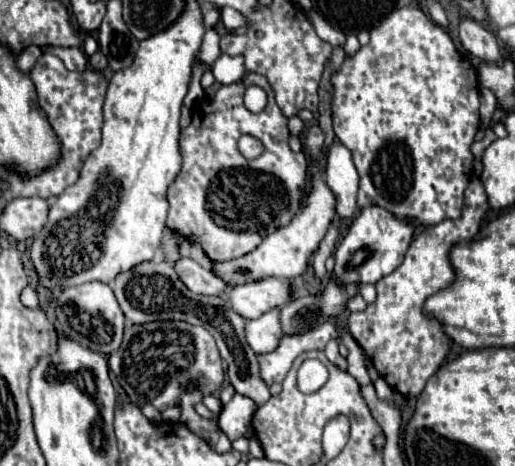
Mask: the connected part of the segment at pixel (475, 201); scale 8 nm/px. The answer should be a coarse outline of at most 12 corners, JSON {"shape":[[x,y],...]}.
{"shape":[[487,195],[417,233],[377,301],[347,319],[393,391],[415,399],[453,345],[425,317],[455,281],[449,251],[475,238]]}

